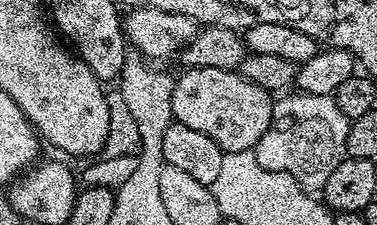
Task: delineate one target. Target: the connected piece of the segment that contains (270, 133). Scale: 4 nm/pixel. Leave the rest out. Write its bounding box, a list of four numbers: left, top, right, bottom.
[255,92,350,192]

